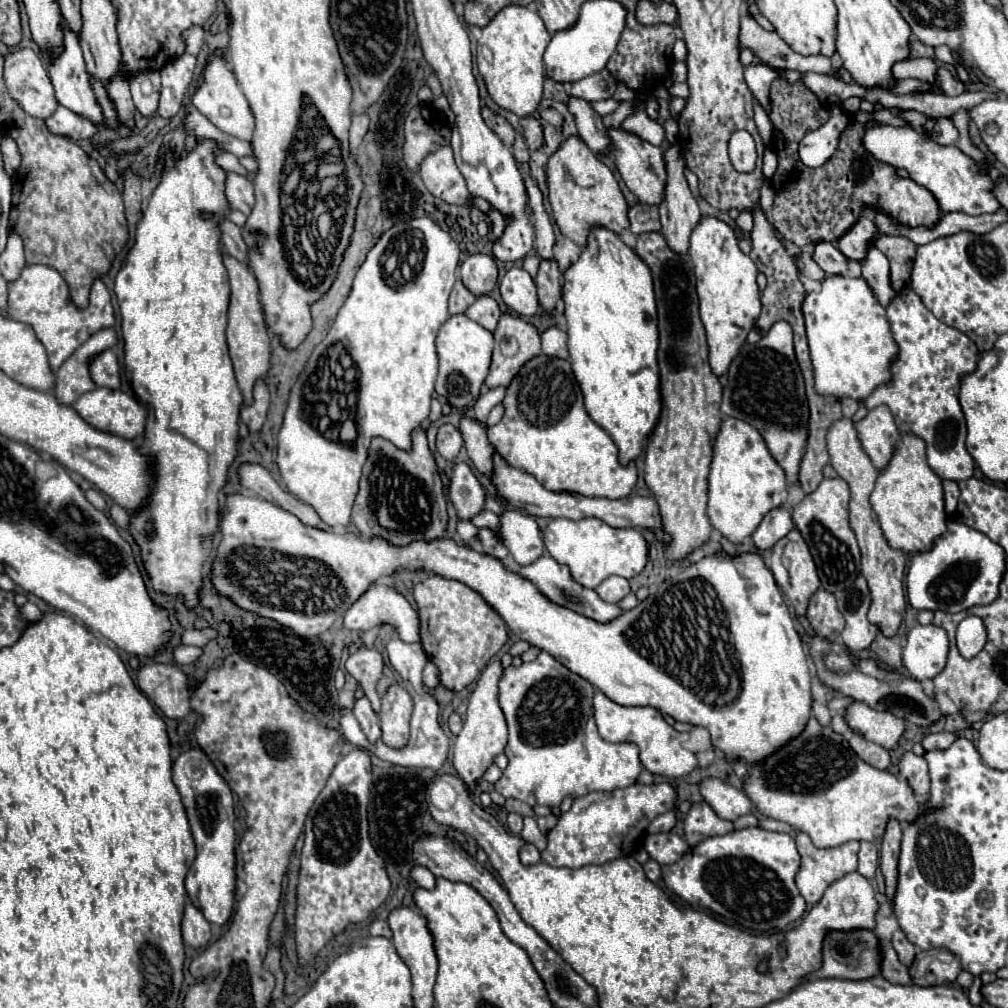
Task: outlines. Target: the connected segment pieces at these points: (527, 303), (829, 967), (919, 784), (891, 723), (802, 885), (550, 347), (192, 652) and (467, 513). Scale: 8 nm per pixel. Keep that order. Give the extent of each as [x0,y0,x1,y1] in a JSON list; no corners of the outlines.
[[499,266,539,316],[805,930,883,980],[899,752,929,800],[847,702,905,750],[795,832,859,904],[541,326,569,358],[173,646,203,664],[449,464,485,520]]

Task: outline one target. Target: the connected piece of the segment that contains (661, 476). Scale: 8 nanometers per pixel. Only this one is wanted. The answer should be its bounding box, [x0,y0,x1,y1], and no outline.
[635,232,721,562]

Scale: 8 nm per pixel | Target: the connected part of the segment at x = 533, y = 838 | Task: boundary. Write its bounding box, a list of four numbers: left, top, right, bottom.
[521,816,547,850]

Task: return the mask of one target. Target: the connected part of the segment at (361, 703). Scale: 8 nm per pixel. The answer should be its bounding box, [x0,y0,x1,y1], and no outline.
[353,696,381,742]

